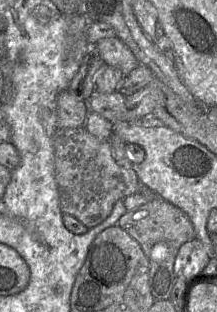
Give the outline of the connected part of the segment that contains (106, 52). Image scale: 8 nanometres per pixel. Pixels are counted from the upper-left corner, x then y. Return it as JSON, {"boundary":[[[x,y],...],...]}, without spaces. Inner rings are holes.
{"boundary":[[[117,37],[104,38],[92,46],[105,64],[116,67],[124,76],[128,75],[138,65],[138,61],[131,50]]]}

